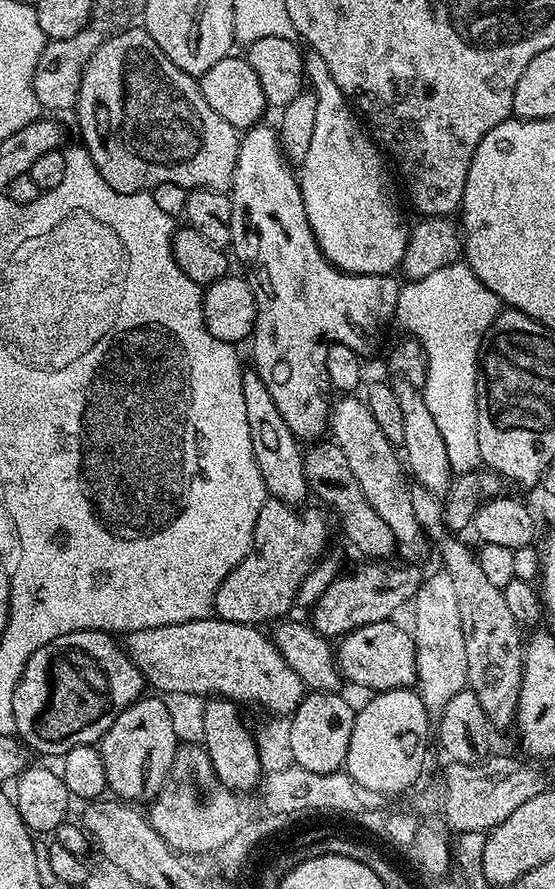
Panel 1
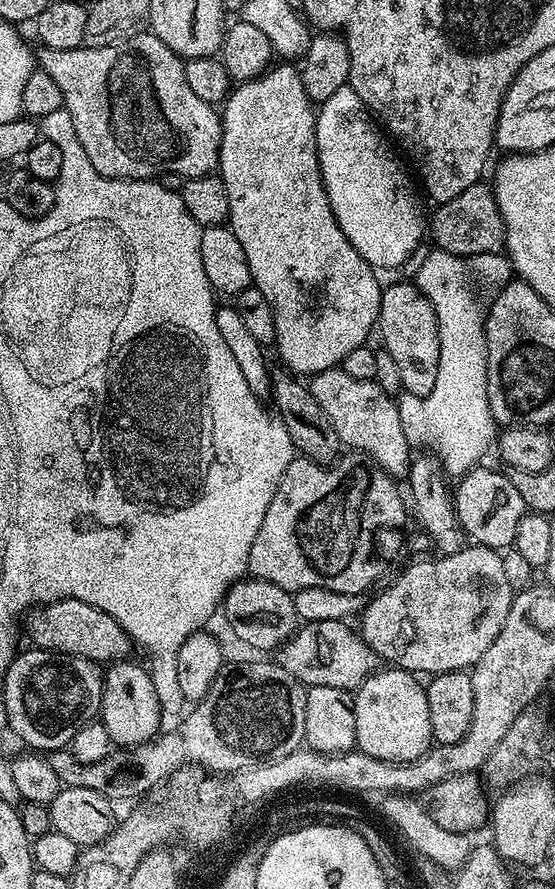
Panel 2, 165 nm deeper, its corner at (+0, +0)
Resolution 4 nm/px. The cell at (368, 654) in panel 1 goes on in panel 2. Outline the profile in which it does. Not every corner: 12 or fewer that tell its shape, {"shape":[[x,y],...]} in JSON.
{"shape":[[314,621],[281,644],[301,684],[355,690],[378,658],[351,623]]}

